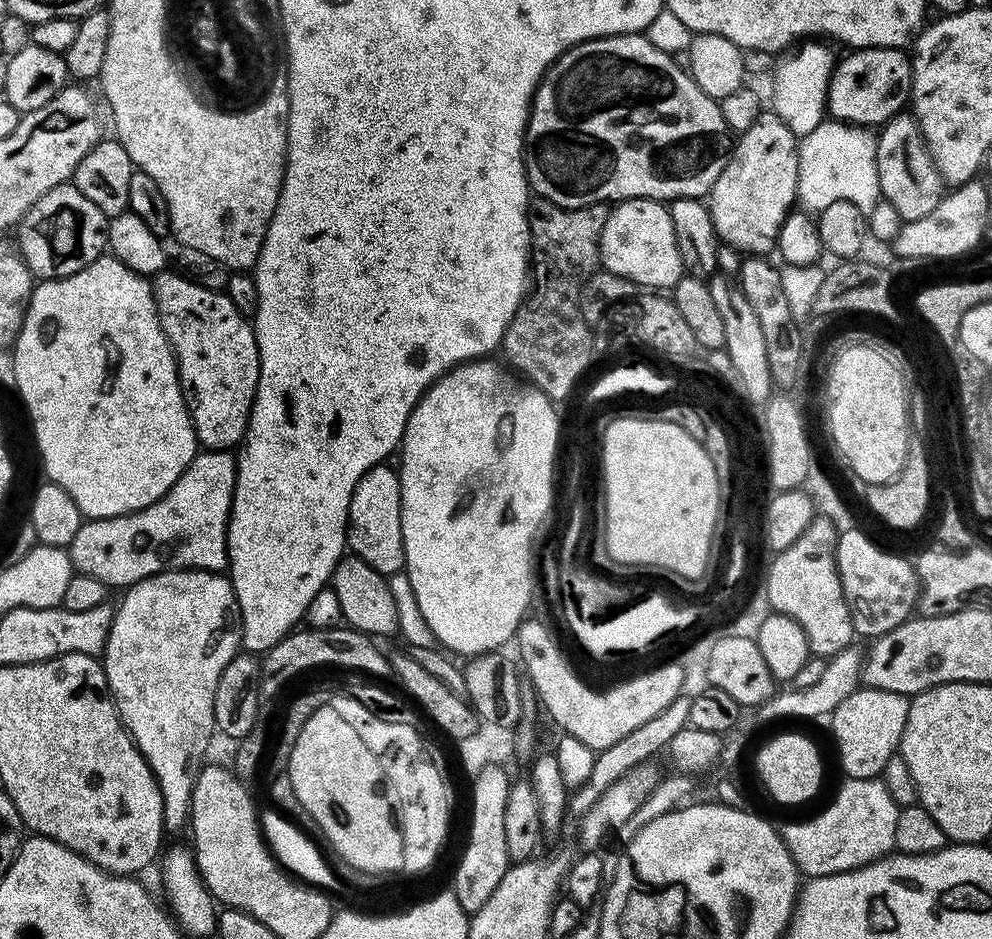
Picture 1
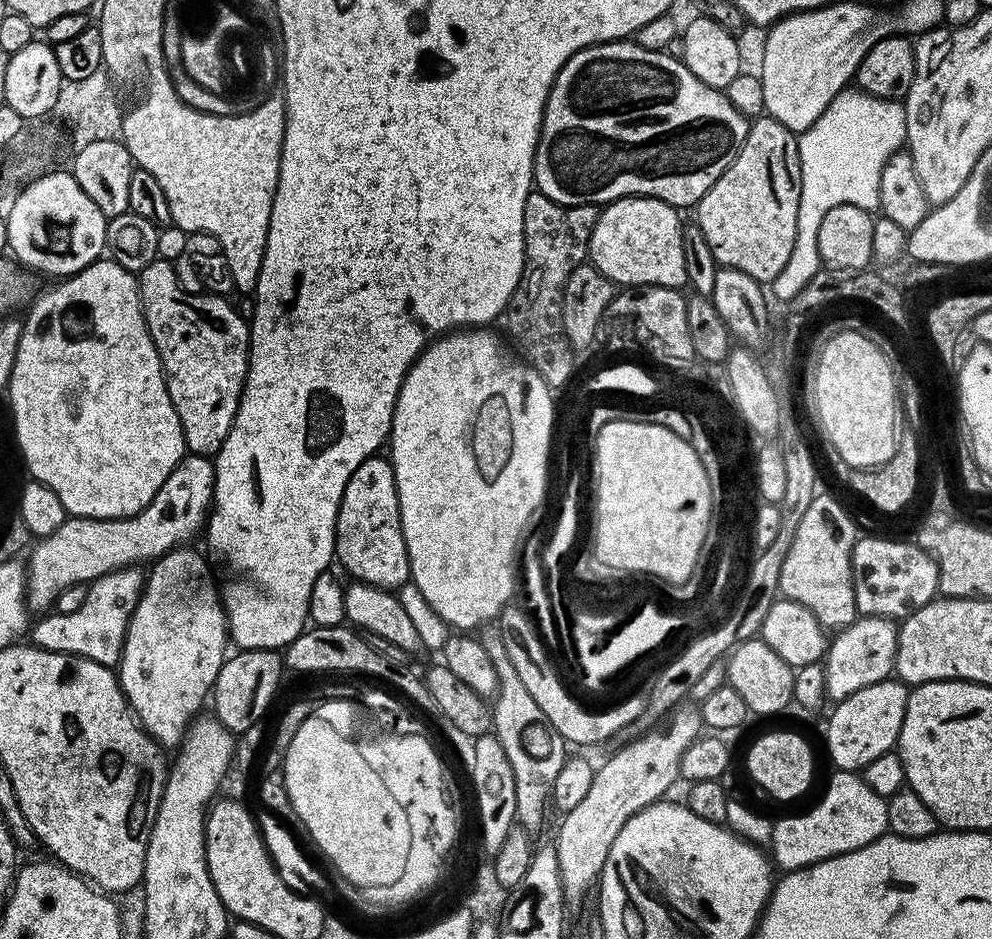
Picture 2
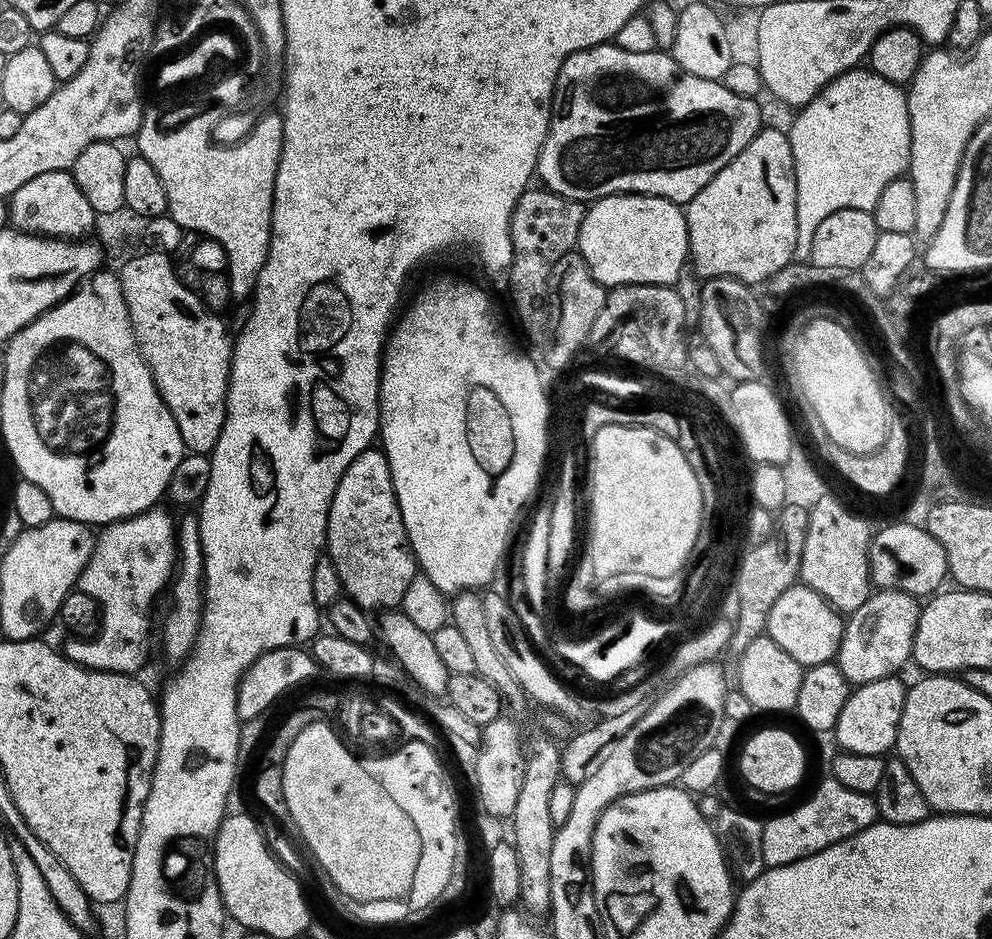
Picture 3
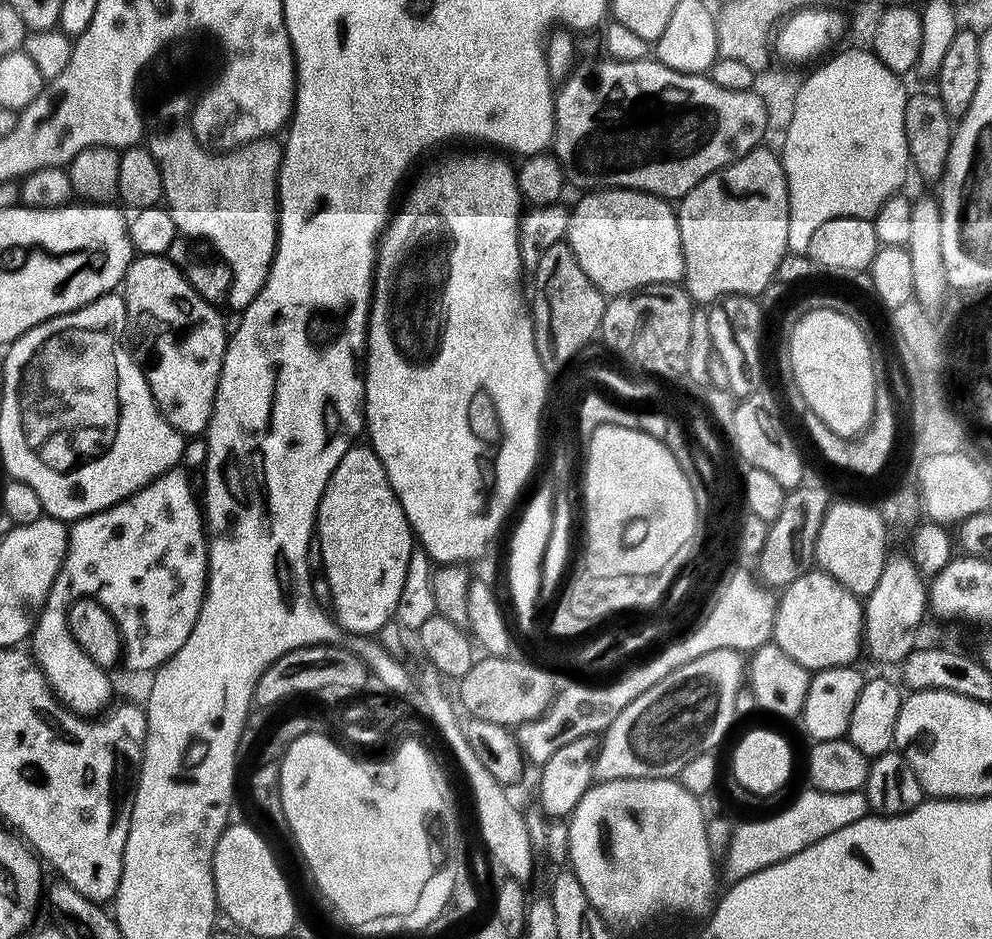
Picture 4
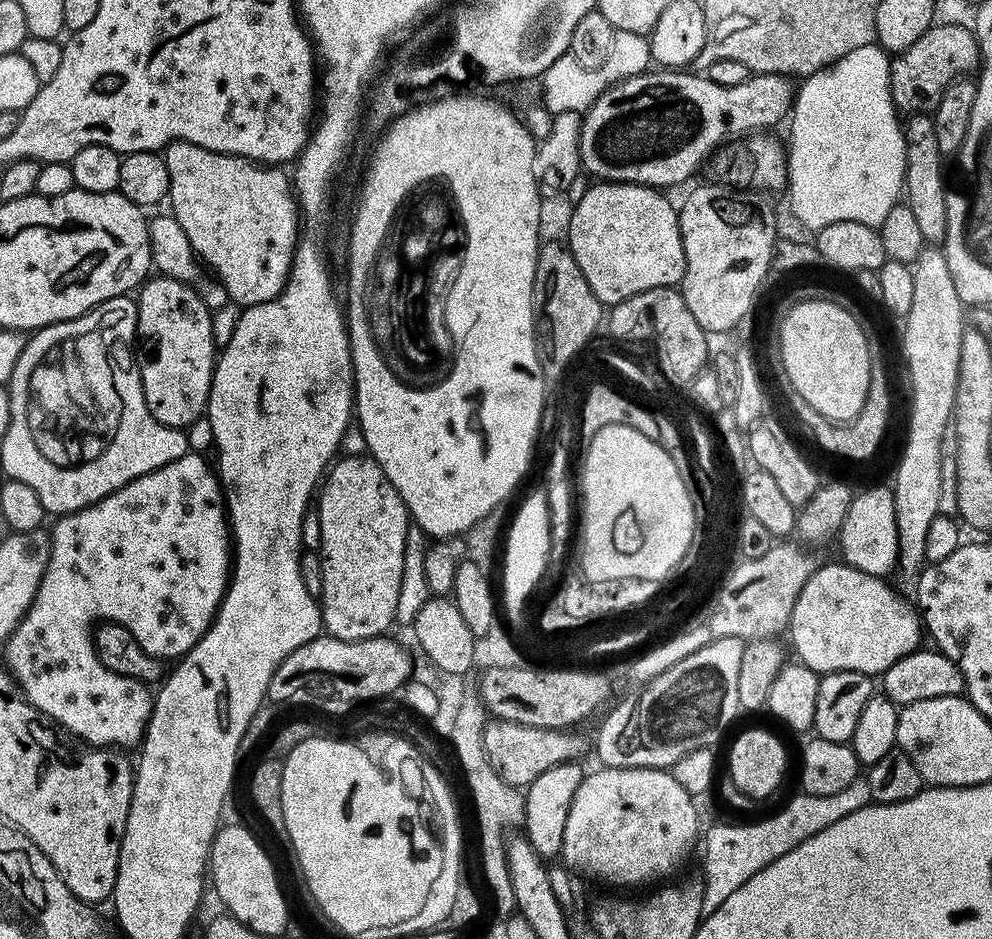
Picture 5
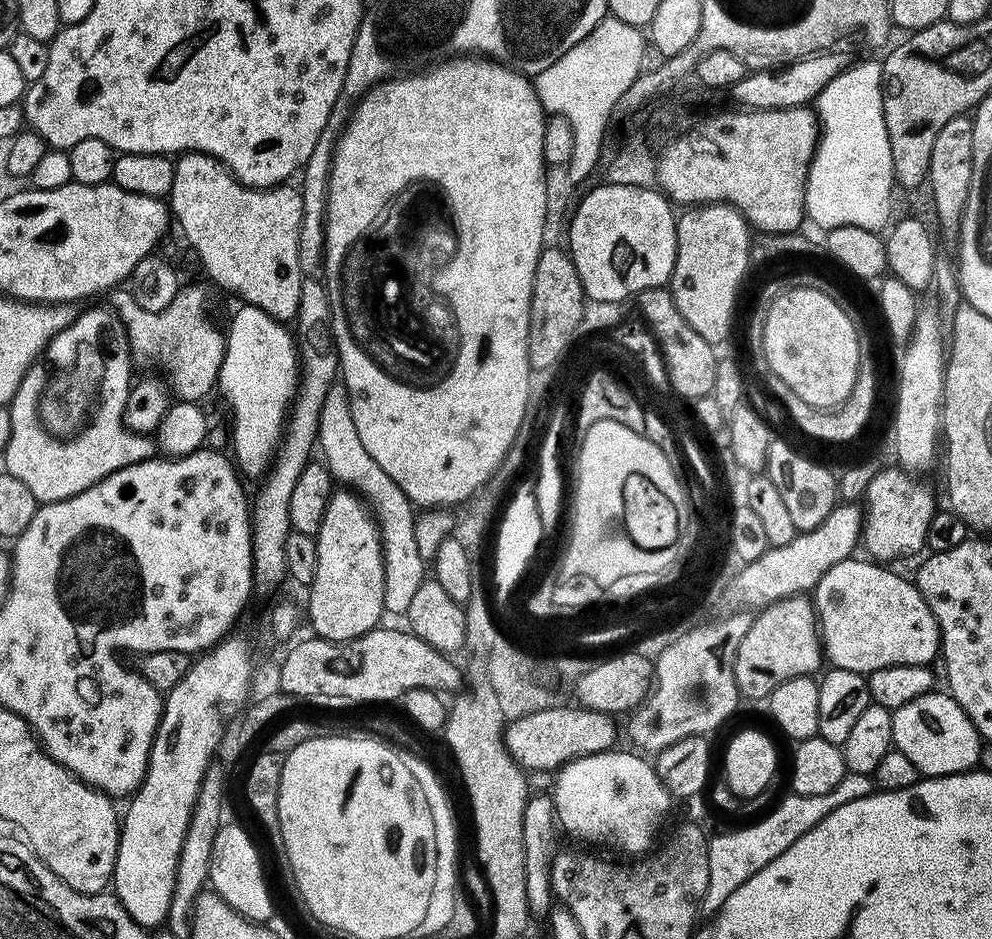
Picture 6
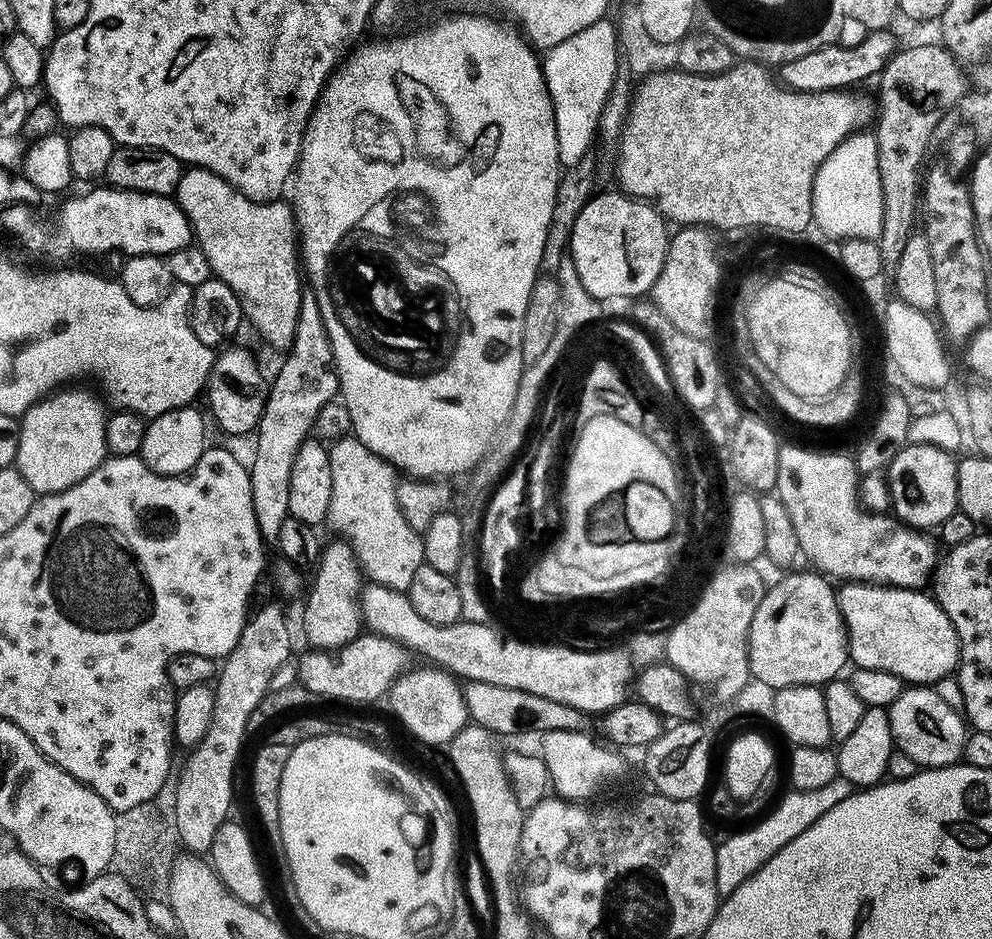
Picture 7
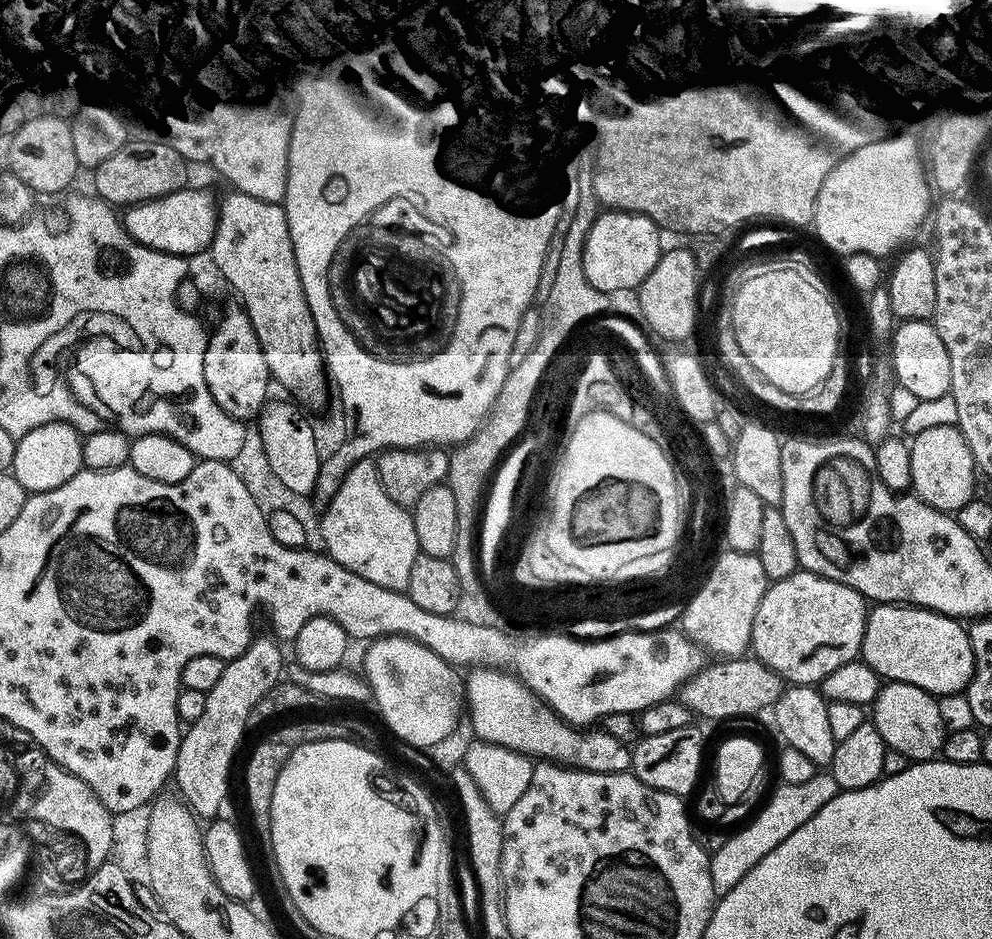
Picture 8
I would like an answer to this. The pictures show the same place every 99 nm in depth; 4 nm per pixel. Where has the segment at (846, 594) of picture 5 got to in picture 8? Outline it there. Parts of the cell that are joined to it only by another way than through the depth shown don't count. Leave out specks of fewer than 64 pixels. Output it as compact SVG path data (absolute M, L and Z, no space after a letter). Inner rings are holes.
M876 604L869 611L860 656L885 681L906 682L931 692L937 698L963 693L974 674L974 650L970 646L967 627L955 616L943 616L911 604Z

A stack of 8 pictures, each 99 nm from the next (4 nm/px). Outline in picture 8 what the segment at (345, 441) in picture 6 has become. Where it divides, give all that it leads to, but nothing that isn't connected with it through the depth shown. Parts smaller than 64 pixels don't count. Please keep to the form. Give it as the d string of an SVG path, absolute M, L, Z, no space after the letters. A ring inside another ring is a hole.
M371 459L356 461L346 473L338 492L323 509L320 528L325 538L325 553L334 562L374 582L374 586L386 586L395 592L407 589L414 558L421 554L418 534L411 515L402 515L401 508L390 502L386 490L382 490L378 470Z

